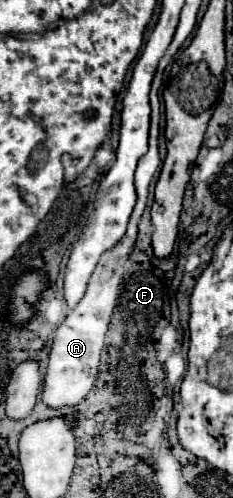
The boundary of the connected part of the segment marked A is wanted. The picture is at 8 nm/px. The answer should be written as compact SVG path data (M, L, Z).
M151 98L151 130L149 130L149 152L139 160L137 170L135 170L135 190L137 190L137 204L135 210L129 218L129 226L125 236L111 248L107 250L91 280L87 286L87 292L83 296L83 300L77 304L77 308L73 312L69 312L69 316L65 318L65 322L57 328L55 334L55 342L51 346L51 354L49 354L49 366L45 372L45 386L43 386L43 394L41 400L49 406L49 408L65 408L65 406L77 406L93 388L95 378L97 378L97 370L99 370L99 356L101 356L101 348L103 348L103 340L105 340L105 332L109 328L109 320L115 308L115 300L121 288L121 278L123 278L123 262L129 258L133 246L135 246L135 238L137 238L137 224L139 218L145 210L147 204L147 196L149 196L149 184L161 164L159 160L159 150L157 150L157 136L159 136L159 98Z

